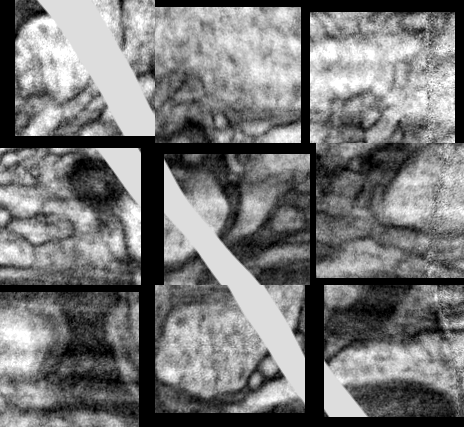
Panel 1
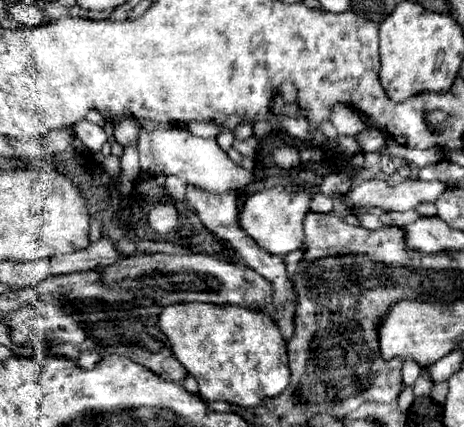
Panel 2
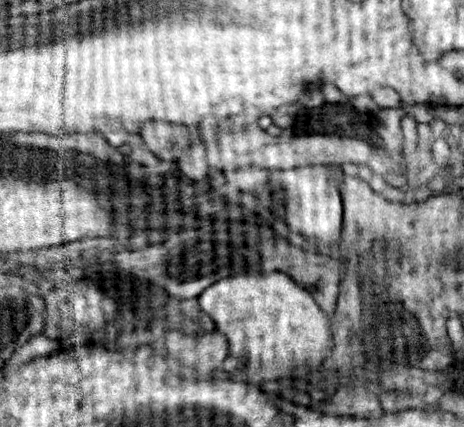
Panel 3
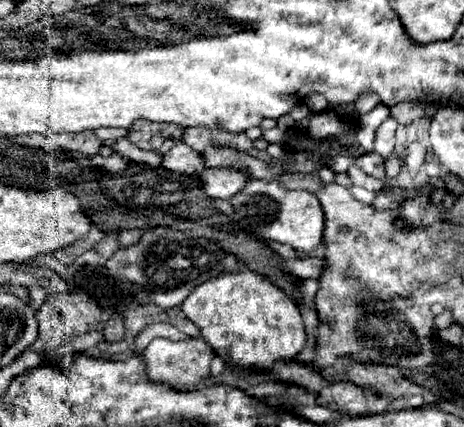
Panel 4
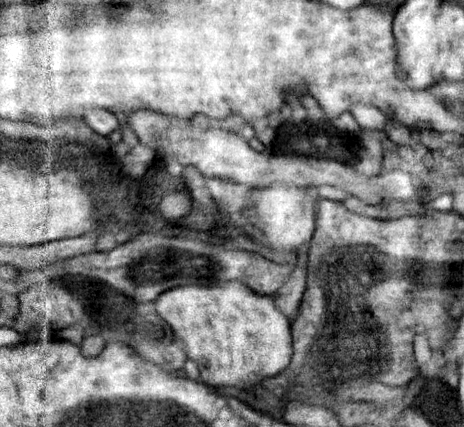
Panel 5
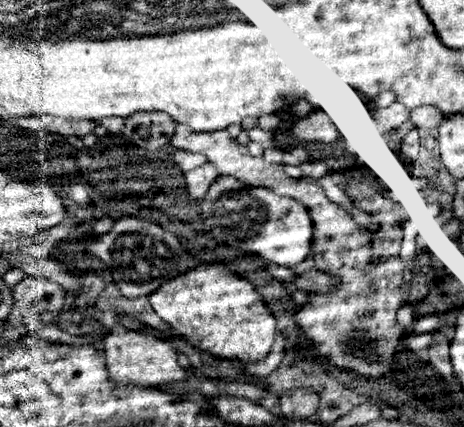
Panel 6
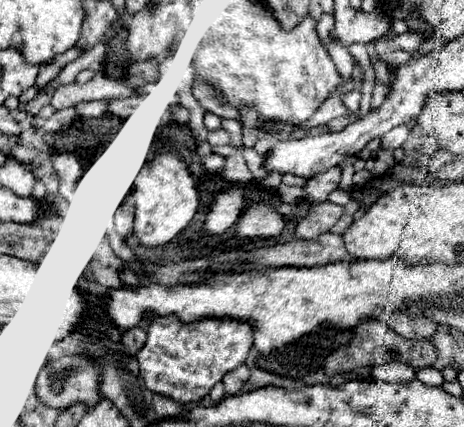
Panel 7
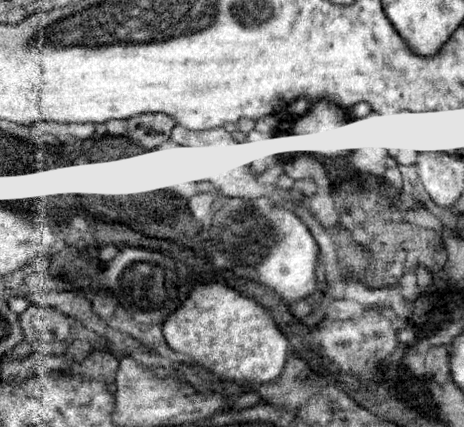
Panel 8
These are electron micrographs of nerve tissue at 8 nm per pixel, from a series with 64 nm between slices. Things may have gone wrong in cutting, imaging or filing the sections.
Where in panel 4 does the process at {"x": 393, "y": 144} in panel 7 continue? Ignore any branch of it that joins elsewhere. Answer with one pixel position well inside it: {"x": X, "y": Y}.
{"x": 101, "y": 134}

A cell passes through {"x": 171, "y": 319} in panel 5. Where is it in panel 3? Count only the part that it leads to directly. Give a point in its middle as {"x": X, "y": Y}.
{"x": 275, "y": 326}

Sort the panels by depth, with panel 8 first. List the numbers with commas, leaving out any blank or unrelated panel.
8, 6, 4, 3, 5, 2, 1, 7

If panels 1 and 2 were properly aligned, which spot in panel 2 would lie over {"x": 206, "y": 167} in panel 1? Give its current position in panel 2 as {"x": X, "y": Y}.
{"x": 275, "y": 171}

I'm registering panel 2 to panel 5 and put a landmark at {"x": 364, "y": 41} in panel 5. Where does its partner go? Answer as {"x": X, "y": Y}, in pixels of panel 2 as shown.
{"x": 353, "y": 47}

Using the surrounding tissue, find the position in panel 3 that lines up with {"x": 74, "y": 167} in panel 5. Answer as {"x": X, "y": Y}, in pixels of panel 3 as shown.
{"x": 87, "y": 175}

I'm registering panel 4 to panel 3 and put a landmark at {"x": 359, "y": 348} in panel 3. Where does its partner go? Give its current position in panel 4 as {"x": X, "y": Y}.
{"x": 343, "y": 349}

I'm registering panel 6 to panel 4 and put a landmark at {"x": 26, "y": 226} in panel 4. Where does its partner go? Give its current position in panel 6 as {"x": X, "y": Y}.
{"x": 11, "y": 208}

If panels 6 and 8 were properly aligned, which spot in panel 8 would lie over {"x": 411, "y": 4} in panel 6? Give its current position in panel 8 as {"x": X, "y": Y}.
{"x": 375, "y": 15}

